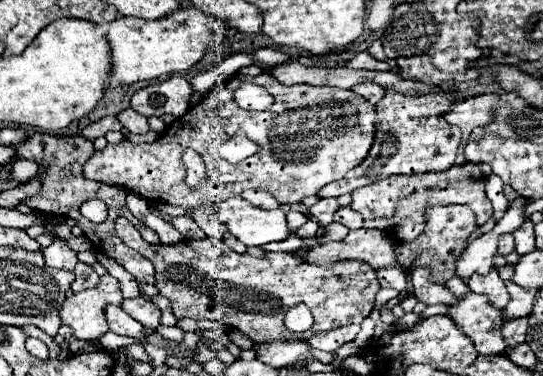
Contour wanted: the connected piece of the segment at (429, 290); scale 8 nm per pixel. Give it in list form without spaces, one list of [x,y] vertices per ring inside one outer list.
[[[423,269],[411,271],[411,277],[413,277],[413,285],[415,285],[413,295],[417,297],[417,301],[423,301],[427,305],[455,303],[455,295],[447,287],[439,287],[437,283],[431,283],[431,279],[427,279],[427,271],[423,271]]]

